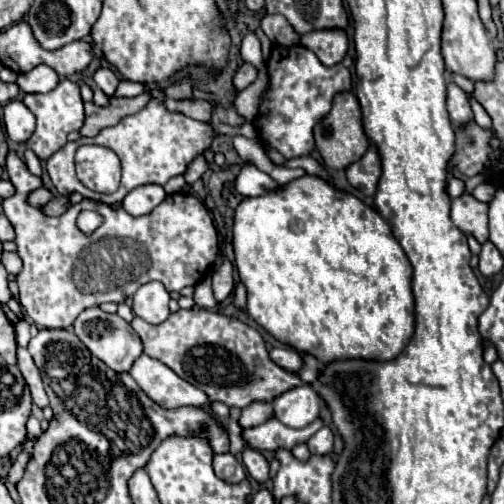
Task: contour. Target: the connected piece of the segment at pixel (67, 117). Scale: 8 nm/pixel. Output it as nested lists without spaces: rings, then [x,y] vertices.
[[[62,80],[52,92],[48,94],[26,94],[22,100],[28,110],[36,116],[36,130],[26,142],[26,146],[40,158],[48,160],[52,154],[56,154],[62,146],[68,142],[68,134],[76,132],[84,124],[84,102],[80,98],[80,88],[78,84],[70,80]]]

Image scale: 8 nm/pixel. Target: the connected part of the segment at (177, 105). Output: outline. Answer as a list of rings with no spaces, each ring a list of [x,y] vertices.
[[[166,98],[166,108],[170,112],[180,112],[192,120],[198,120],[198,122],[210,122],[212,118],[212,106],[210,102],[206,100],[172,100],[172,98]]]

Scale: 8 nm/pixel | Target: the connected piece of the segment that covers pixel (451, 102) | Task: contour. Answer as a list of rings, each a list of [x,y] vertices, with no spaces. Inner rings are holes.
[[[448,82],[446,104],[448,104],[448,114],[450,114],[450,120],[454,126],[464,126],[468,120],[472,120],[472,108],[470,108],[468,96],[454,82]]]

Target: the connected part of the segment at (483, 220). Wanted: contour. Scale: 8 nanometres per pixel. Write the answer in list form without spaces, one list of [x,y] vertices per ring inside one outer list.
[[[470,194],[452,200],[452,222],[466,234],[472,234],[480,244],[488,240],[488,204],[478,202]]]

